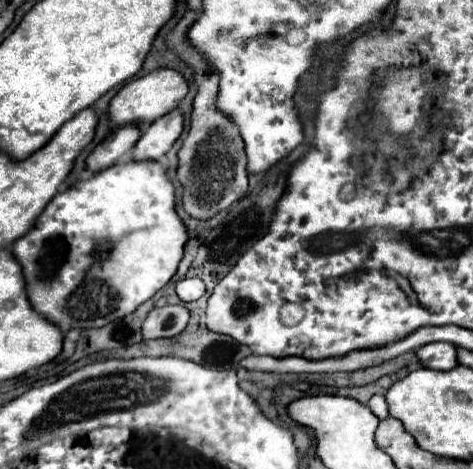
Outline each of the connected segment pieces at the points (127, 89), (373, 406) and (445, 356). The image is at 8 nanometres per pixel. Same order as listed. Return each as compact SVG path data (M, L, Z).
M157 68L141 78L129 80L111 100L109 114L113 124L119 124L119 126L133 120L139 120L141 124L151 124L153 120L165 116L165 112L171 112L173 108L177 108L177 104L185 98L187 92L189 92L189 86L181 72L173 68Z
M374 395L368 402L368 406L379 420L384 420L389 416L388 405L385 397L382 395Z
M449 342L425 344L417 350L417 358L425 368L431 370L451 370L457 366L457 350Z

